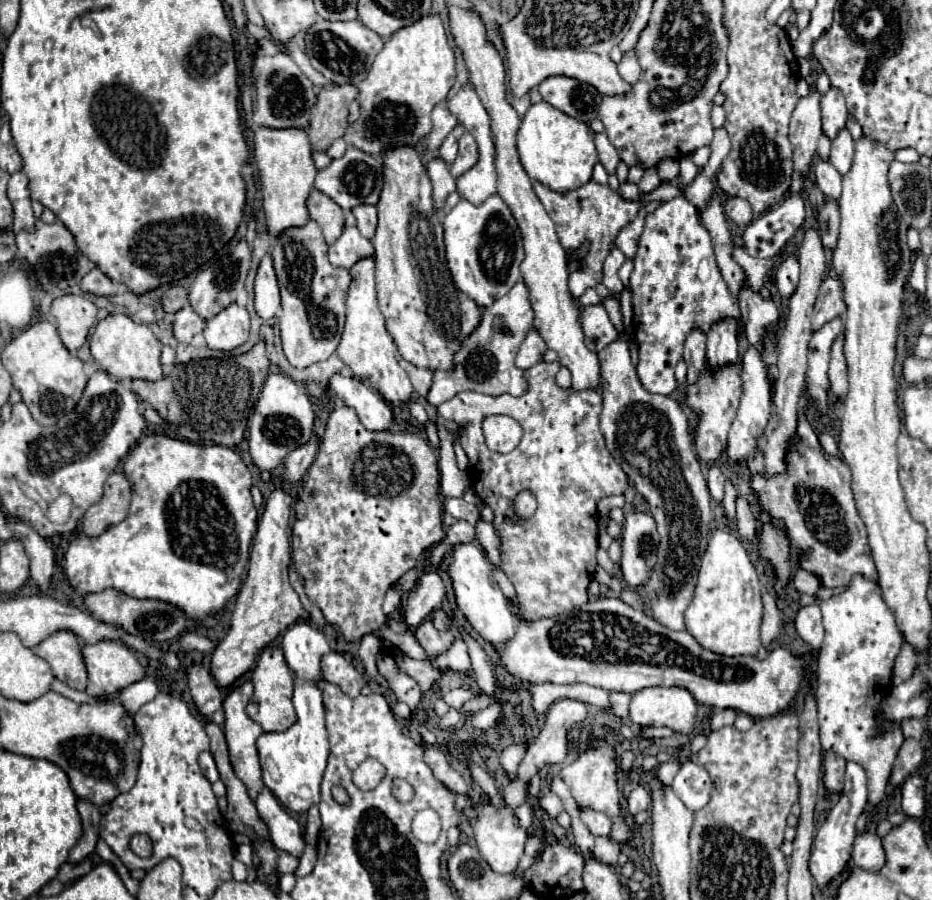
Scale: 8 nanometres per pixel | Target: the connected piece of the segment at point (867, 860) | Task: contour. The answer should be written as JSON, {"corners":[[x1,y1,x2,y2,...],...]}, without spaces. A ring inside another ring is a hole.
{"corners":[[858,832,852,844,852,862,864,870,880,870,884,866,880,836,874,832]]}

